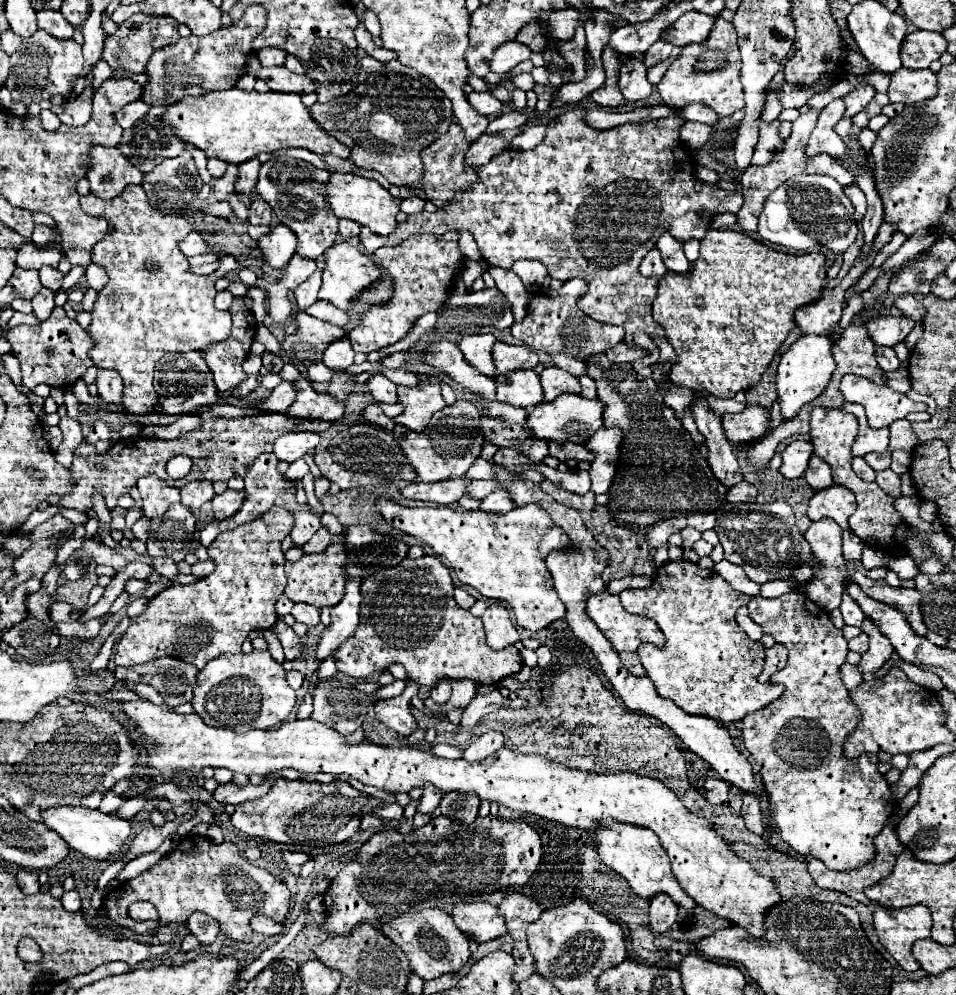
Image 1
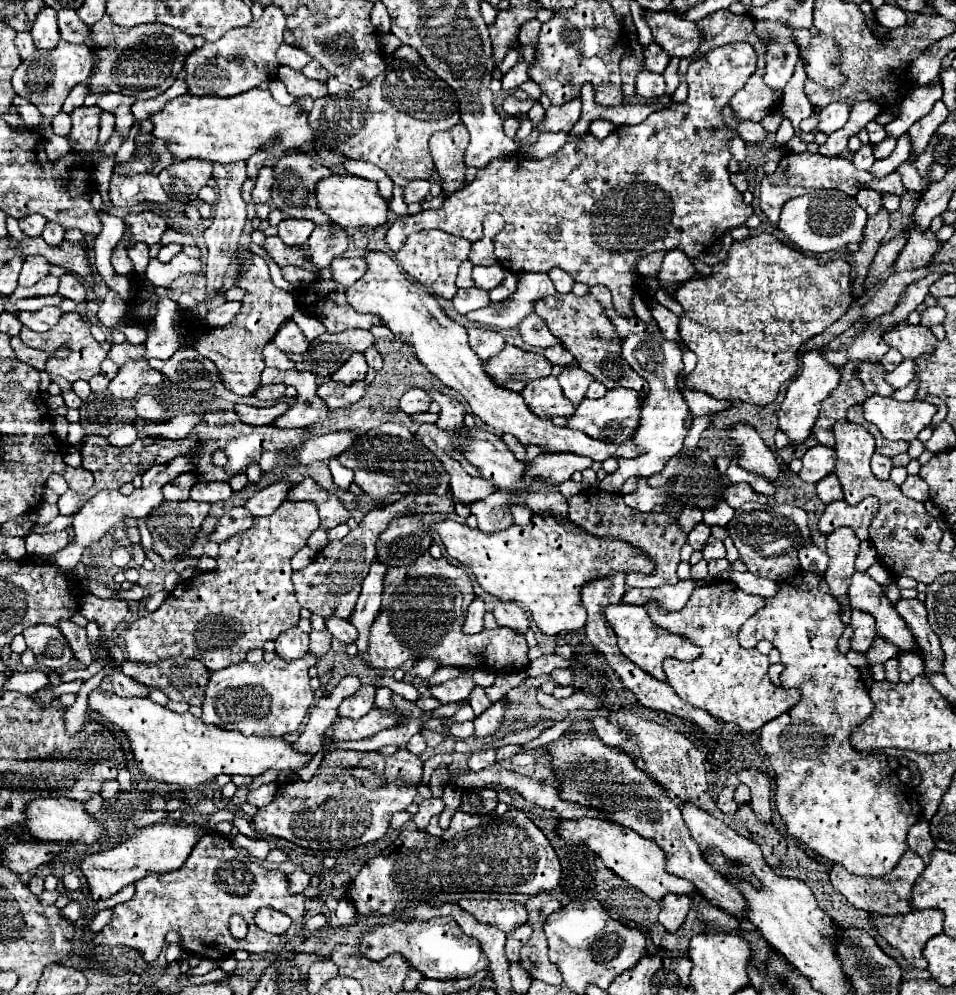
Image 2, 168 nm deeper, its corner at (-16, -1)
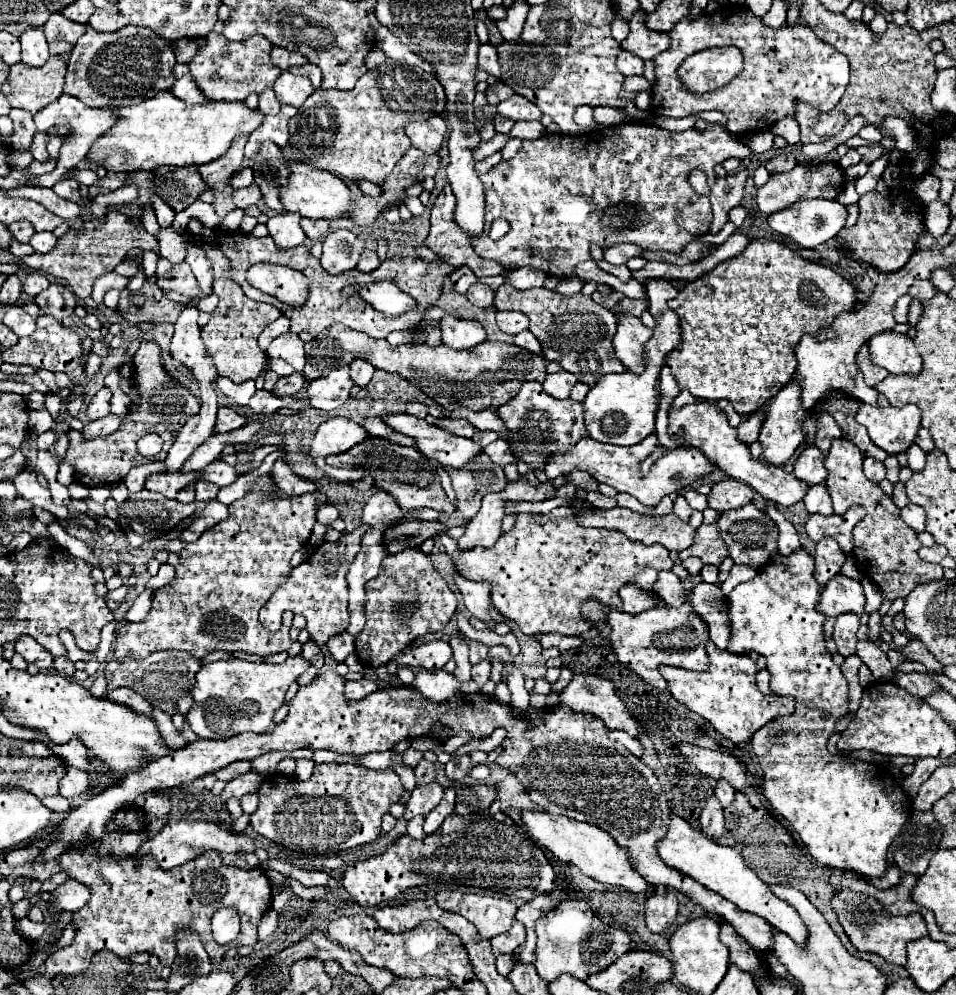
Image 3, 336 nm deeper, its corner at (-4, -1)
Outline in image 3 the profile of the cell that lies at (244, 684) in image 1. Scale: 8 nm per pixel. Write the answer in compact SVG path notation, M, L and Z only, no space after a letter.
M290 656L282 664L246 660L202 664L192 690L194 704L188 710L190 728L200 738L210 740L224 740L242 732L268 732L274 726L274 712L284 702L290 684L308 668L310 662L302 656Z

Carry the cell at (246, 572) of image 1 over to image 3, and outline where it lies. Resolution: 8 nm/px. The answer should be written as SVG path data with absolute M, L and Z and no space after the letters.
M270 476L258 480L252 490L242 498L230 504L230 514L224 522L208 528L202 538L194 544L186 544L180 552L180 564L176 566L176 578L154 592L152 610L148 612L146 620L142 622L124 622L114 640L114 658L134 656L146 658L156 650L186 650L194 658L202 660L214 650L228 650L228 652L250 652L250 654L274 654L284 652L290 648L292 640L288 630L292 626L292 612L284 612L282 628L278 632L268 632L260 620L258 610L270 600L272 592L284 578L288 576L290 558L296 550L300 550L312 534L312 526L316 524L316 502L324 498L320 492L308 492L286 500L266 500L264 496L272 492Z

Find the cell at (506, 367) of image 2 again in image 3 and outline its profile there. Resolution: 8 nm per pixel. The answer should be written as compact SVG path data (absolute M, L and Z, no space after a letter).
M334 324L320 332L314 340L304 344L306 366L304 376L308 380L320 378L326 374L326 368L336 368L338 364L350 364L354 358L364 358L376 368L386 372L396 372L426 396L436 400L448 410L450 406L468 406L480 410L484 406L500 408L512 396L518 394L524 382L536 380L544 382L546 378L546 360L540 354L528 354L514 344L504 342L482 342L472 350L452 350L448 346L430 348L430 346L390 346L386 340L374 340L364 332L346 328L344 324Z

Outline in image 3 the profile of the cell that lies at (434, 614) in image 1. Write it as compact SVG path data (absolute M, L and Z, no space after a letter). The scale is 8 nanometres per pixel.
M408 548L400 554L386 556L380 574L368 580L366 590L366 626L356 638L356 648L364 664L374 668L388 664L416 638L440 632L458 606L456 592L450 590L446 580L434 570L432 560L420 548Z

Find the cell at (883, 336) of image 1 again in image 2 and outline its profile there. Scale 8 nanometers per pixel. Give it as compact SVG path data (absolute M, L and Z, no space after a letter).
M902 324L884 332L884 342L890 348L896 348L904 358L916 360L922 354L930 354L934 350L936 338L926 326L910 326Z

